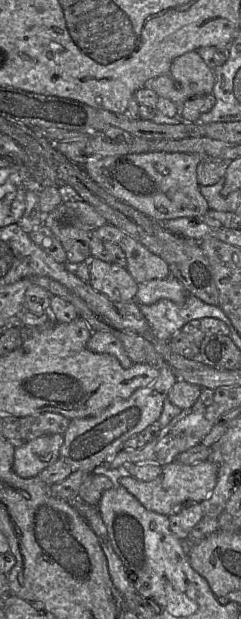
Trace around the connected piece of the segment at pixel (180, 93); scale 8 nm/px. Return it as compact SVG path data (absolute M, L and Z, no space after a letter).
M198 51L187 52L174 59L170 70L151 80L148 86L159 97L182 106L188 99L212 93L215 73Z

